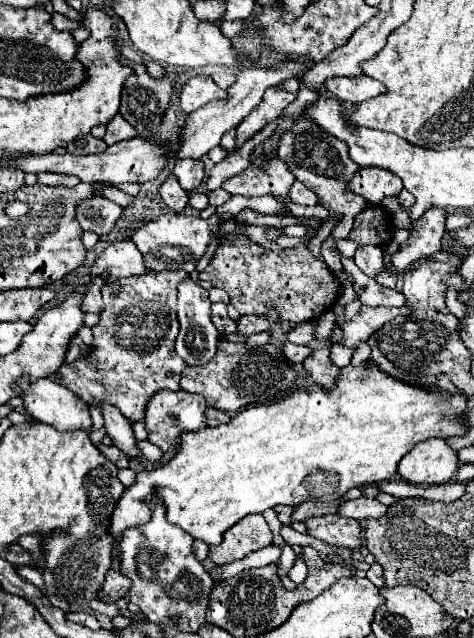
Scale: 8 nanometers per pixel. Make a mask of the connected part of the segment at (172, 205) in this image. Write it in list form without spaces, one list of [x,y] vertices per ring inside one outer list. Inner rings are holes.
[[[171,175],[171,177],[159,187],[159,197],[161,197],[161,201],[163,201],[171,211],[175,211],[175,213],[181,213],[181,211],[185,209],[185,205],[187,205],[187,199],[189,199],[187,191],[181,189],[181,185],[177,183],[177,177],[175,177],[175,175]]]

